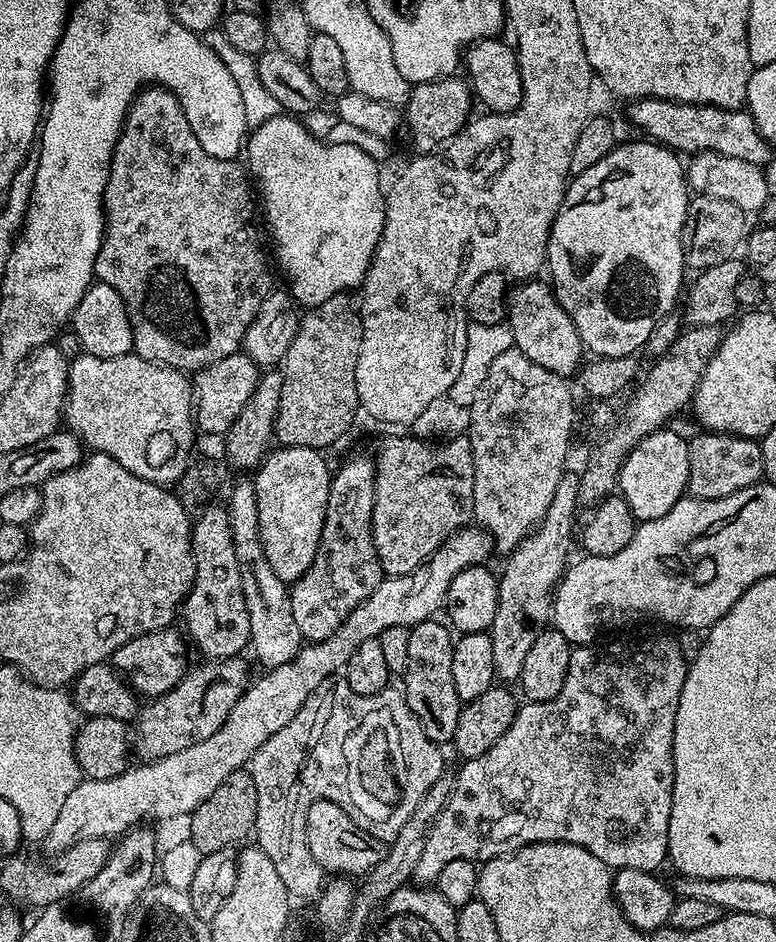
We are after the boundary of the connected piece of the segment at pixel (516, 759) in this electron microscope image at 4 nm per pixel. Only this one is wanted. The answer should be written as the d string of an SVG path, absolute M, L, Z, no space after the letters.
M660 636L657 640L644 640L640 648L636 644L612 644L609 648L600 648L591 644L573 647L570 654L570 670L566 674L566 682L562 682L562 690L558 690L558 698L546 702L524 702L517 707L516 721L486 750L486 754L478 754L478 758L463 761L459 766L460 773L455 773L452 785L452 797L446 802L442 814L434 822L430 830L430 838L426 838L426 846L422 849L422 858L418 862L418 870L414 870L412 880L420 886L435 885L438 874L450 862L471 860L483 862L496 856L510 856L528 844L573 844L582 846L594 858L602 858L613 870L633 868L643 872L655 873L656 868L666 864L668 860L668 831L670 830L670 806L674 790L674 718L678 714L678 698L682 698L682 686L686 682L689 661L684 659L679 643L675 639L667 640Z

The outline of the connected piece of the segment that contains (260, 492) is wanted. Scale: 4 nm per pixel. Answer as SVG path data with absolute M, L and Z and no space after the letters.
M277 447L269 451L260 467L255 469L254 483L258 498L258 534L261 536L262 549L270 567L284 584L296 583L314 562L314 554L318 554L318 542L322 538L322 522L326 522L326 506L330 498L330 482L333 473L328 472L328 464L324 461L325 453L315 448Z

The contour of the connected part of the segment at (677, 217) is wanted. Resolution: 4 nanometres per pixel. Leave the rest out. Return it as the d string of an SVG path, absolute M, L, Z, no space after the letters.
M647 138L636 139L640 140L617 143L602 162L594 162L590 170L569 183L548 235L546 268L552 271L552 291L562 310L570 314L585 349L596 358L622 358L639 353L657 322L675 309L672 307L676 299L678 304L686 284L682 230L690 189L685 165L677 153L663 144Z

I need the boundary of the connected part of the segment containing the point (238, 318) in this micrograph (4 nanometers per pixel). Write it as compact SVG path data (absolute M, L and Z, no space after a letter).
M149 86L139 92L129 106L128 116L124 119L124 128L120 132L112 155L112 165L104 191L104 241L98 250L94 276L99 283L114 286L114 290L122 294L122 302L126 302L126 310L130 314L135 355L192 374L208 367L209 364L218 362L218 358L226 358L241 351L246 330L250 322L254 322L268 293L273 291L274 284L272 284L272 272L268 269L268 260L264 257L264 248L260 245L260 232L252 221L254 188L250 183L249 173L241 165L240 169L238 165L236 160L214 158L208 156L206 150L202 150L202 142L194 138L194 130L190 130L190 122L186 122L183 106L167 88Z

